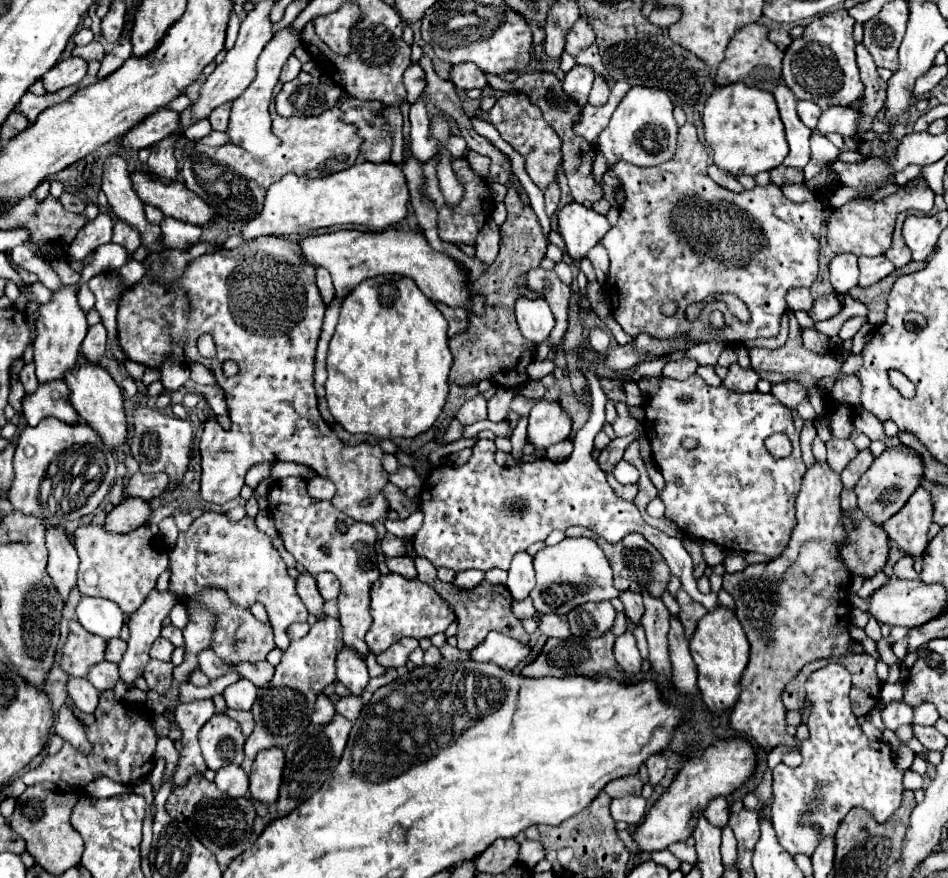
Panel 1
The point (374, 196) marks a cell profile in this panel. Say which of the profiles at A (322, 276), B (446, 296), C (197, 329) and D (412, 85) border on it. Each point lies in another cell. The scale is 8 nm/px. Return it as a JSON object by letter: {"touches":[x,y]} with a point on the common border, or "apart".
{"A":"apart","B":{"touches":[382,230]},"C":{"touches":[265,235]},"D":"apart"}

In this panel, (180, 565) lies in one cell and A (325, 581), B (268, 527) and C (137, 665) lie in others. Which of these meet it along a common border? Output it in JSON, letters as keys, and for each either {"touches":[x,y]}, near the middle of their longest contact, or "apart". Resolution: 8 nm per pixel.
{"A":"apart","B":{"touches":[260,529]},"C":{"touches":[174,594]}}

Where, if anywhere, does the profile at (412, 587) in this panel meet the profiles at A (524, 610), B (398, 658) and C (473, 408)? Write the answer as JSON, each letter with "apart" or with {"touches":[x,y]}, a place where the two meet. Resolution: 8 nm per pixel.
{"A":"apart","B":{"touches":[396,641]},"C":"apart"}

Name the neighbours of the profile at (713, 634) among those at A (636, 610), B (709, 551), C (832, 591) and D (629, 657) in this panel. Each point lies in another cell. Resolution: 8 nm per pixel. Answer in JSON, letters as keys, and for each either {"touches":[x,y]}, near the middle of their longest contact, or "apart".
{"A":"apart","B":"apart","C":{"touches":[748,656]},"D":"apart"}

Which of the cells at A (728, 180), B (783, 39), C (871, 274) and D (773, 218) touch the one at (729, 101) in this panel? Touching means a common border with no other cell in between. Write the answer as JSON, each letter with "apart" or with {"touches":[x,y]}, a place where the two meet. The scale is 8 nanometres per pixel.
{"A":{"touches":[722,169]},"B":"apart","C":"apart","D":{"touches":[709,151]}}

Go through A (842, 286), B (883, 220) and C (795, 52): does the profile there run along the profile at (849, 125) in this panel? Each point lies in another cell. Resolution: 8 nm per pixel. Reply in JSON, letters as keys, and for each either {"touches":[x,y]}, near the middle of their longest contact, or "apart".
{"A":"apart","B":"apart","C":{"touches":[836,106]}}

